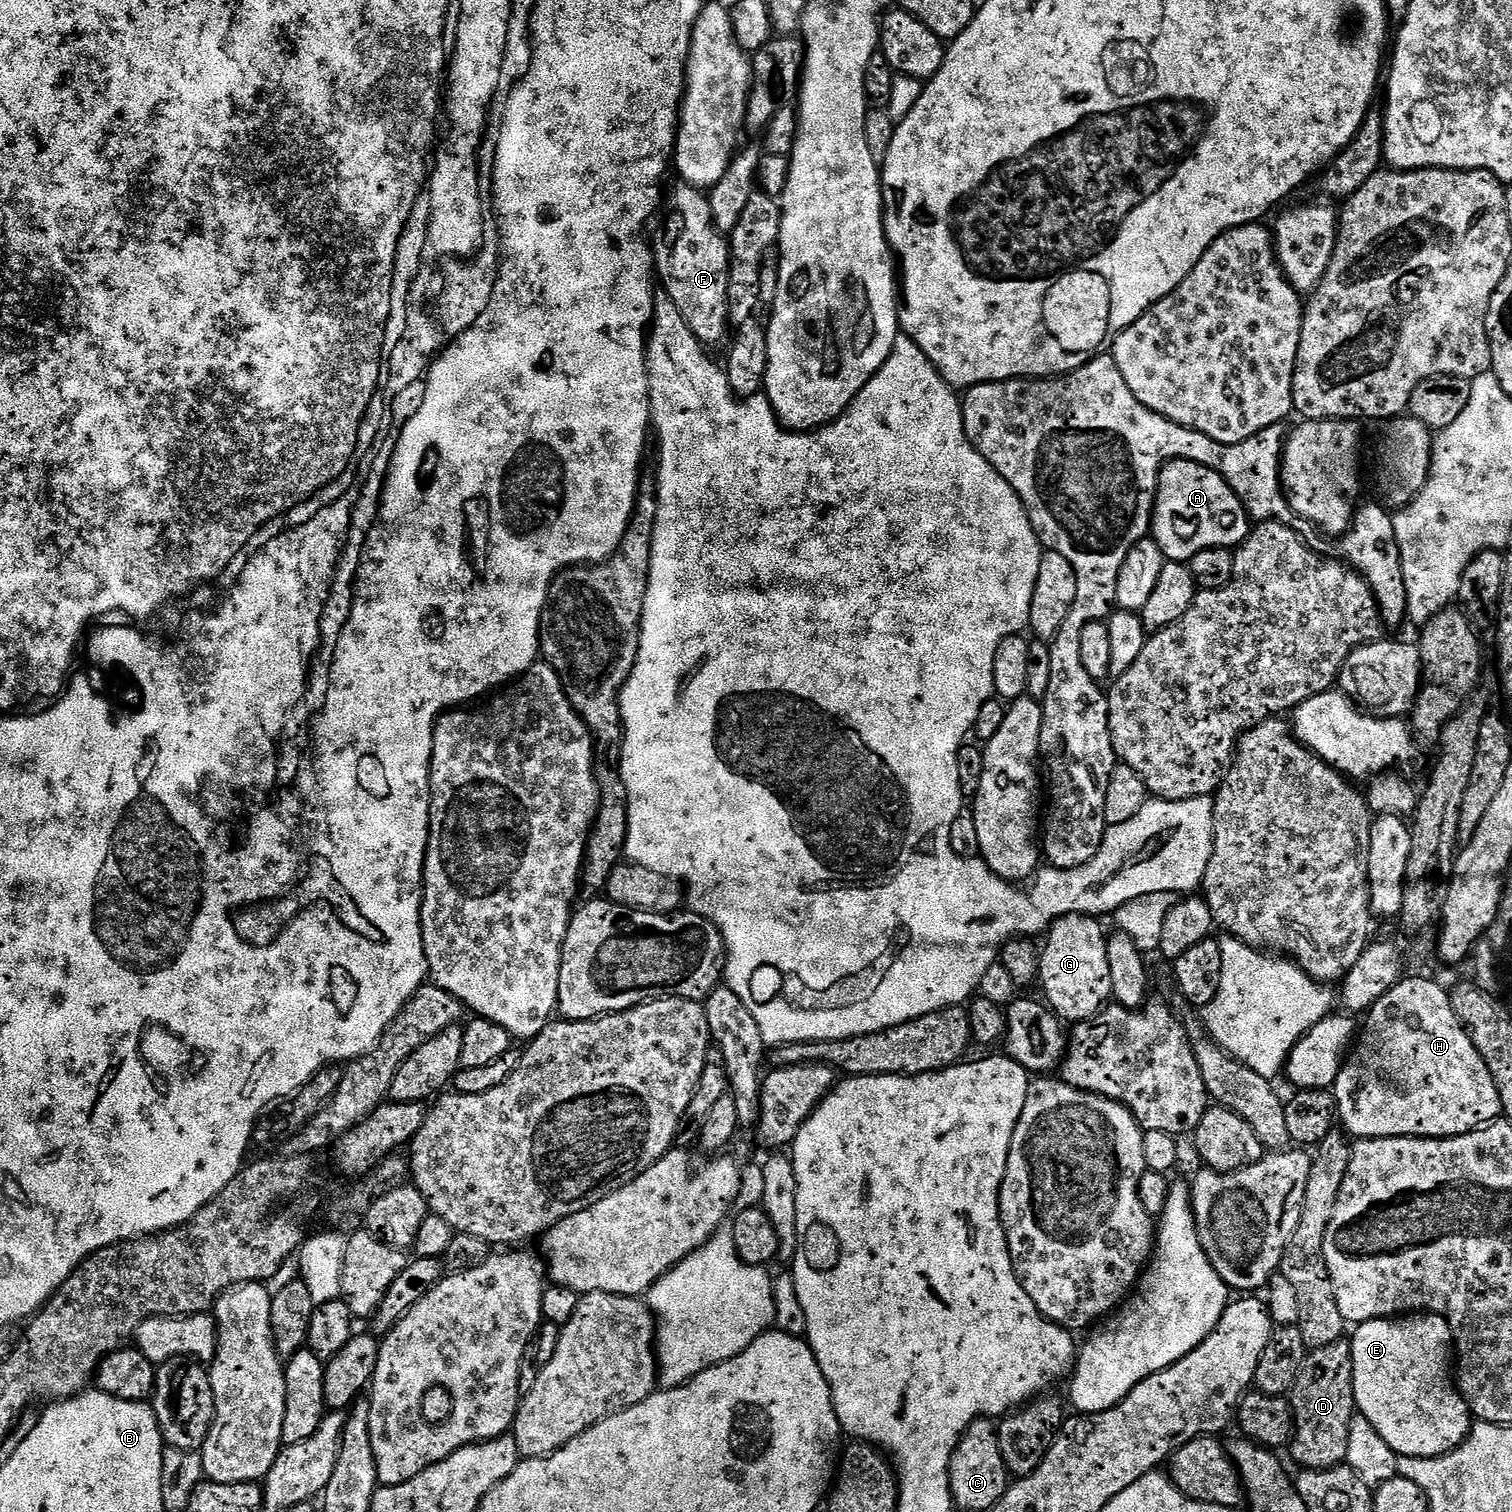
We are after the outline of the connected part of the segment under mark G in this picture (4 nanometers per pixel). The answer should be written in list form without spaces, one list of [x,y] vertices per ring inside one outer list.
[[[1066,914],[1058,918],[1055,925],[1048,929],[1046,939],[1042,944],[1040,953],[1039,987],[1044,987],[1043,999],[1049,1008],[1060,1017],[1061,1021],[1083,1022],[1093,1020],[1102,1009],[1112,1000],[1112,987],[1110,986],[1110,962],[1106,958],[1108,936],[1099,919],[1095,916],[1082,914]]]

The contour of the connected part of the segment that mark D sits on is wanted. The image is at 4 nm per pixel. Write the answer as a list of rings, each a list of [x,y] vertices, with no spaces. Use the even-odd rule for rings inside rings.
[[[1345,1338],[1330,1346],[1313,1348],[1302,1362],[1302,1370],[1290,1393],[1294,1431],[1290,1453],[1301,1469],[1339,1468],[1346,1461],[1350,1422],[1356,1412],[1354,1398],[1354,1354],[1352,1341]]]

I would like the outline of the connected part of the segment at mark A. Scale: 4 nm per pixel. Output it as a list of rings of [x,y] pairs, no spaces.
[[[1171,460],[1170,463],[1161,467],[1160,480],[1156,483],[1156,503],[1152,505],[1152,526],[1150,529],[1150,536],[1162,550],[1165,561],[1178,560],[1187,562],[1190,558],[1194,558],[1194,554],[1198,554],[1198,550],[1206,550],[1207,548],[1230,548],[1235,550],[1239,548],[1241,542],[1247,538],[1249,531],[1250,517],[1247,510],[1244,509],[1243,502],[1234,494],[1234,490],[1230,490],[1230,486],[1227,482],[1225,482],[1214,470],[1210,470],[1198,462],[1190,462],[1189,460]]]

